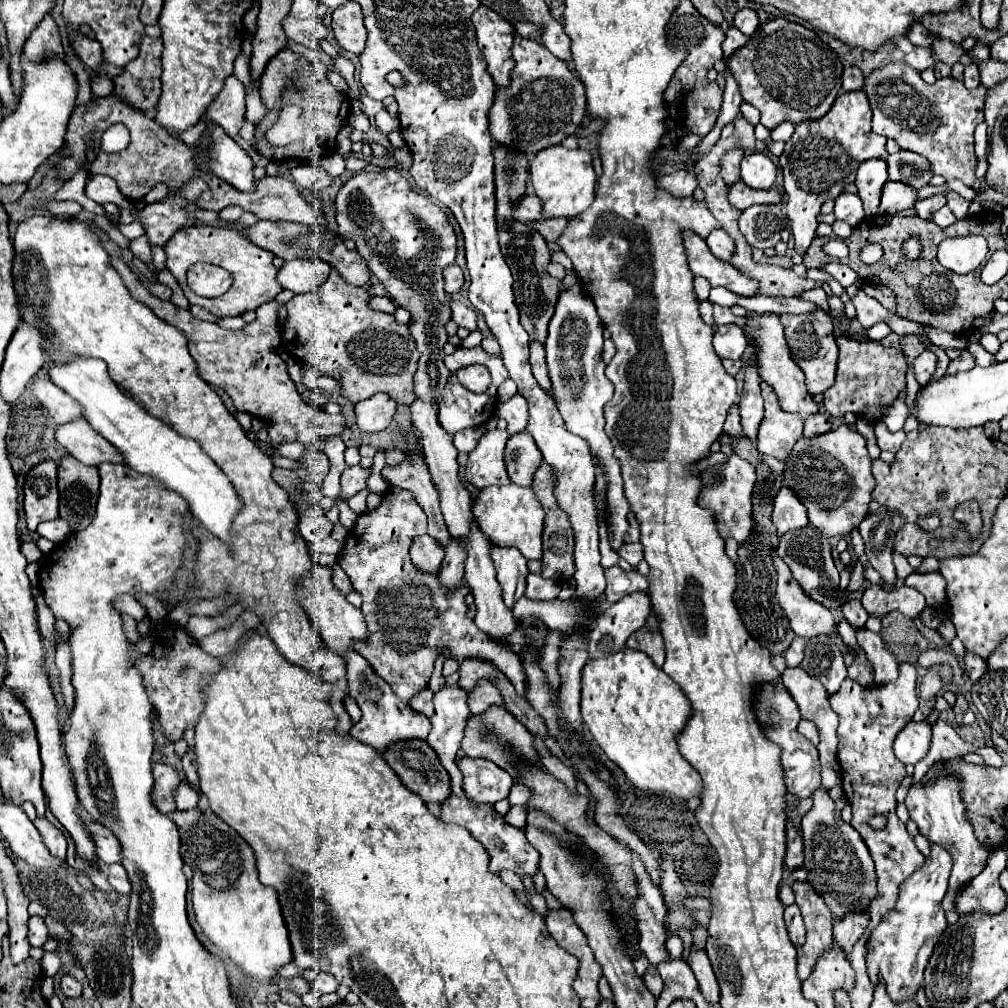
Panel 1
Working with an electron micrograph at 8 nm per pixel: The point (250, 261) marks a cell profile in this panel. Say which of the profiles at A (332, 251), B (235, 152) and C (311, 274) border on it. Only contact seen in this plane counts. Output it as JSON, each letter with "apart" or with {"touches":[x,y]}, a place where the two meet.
{"A":{"touches":[258,245]},"B":"apart","C":{"touches":[278,279]}}

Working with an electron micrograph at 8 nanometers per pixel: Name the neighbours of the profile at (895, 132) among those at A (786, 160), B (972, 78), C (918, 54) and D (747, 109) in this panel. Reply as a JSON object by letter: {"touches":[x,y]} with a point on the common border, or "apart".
{"A":{"touches":[872,115]},"B":{"touches":[968,87]},"C":{"touches":[911,66]},"D":"apart"}

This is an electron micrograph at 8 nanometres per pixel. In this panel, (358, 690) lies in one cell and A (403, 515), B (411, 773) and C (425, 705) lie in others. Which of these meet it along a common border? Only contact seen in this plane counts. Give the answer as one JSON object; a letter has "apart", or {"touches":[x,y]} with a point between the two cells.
{"A":{"touches":[381,677]},"B":{"touches":[403,741]},"C":{"touches":[418,711]}}

